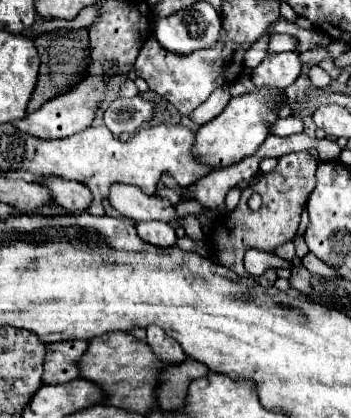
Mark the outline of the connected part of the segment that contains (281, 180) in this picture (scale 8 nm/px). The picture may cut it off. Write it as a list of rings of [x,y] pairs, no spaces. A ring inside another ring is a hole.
[[[290,153],[290,155],[278,157],[278,165],[274,171],[256,175],[256,179],[242,191],[240,205],[236,207],[236,211],[230,215],[224,215],[216,223],[216,229],[212,235],[216,261],[220,265],[226,265],[240,277],[250,277],[243,264],[244,253],[248,249],[254,247],[254,249],[272,253],[278,245],[292,241],[298,231],[300,213],[310,197],[310,191],[314,191],[316,187],[316,167],[318,167],[318,159],[312,157],[310,153]],[[248,189],[254,193],[260,193],[262,197],[262,207],[258,211],[248,209]]]

